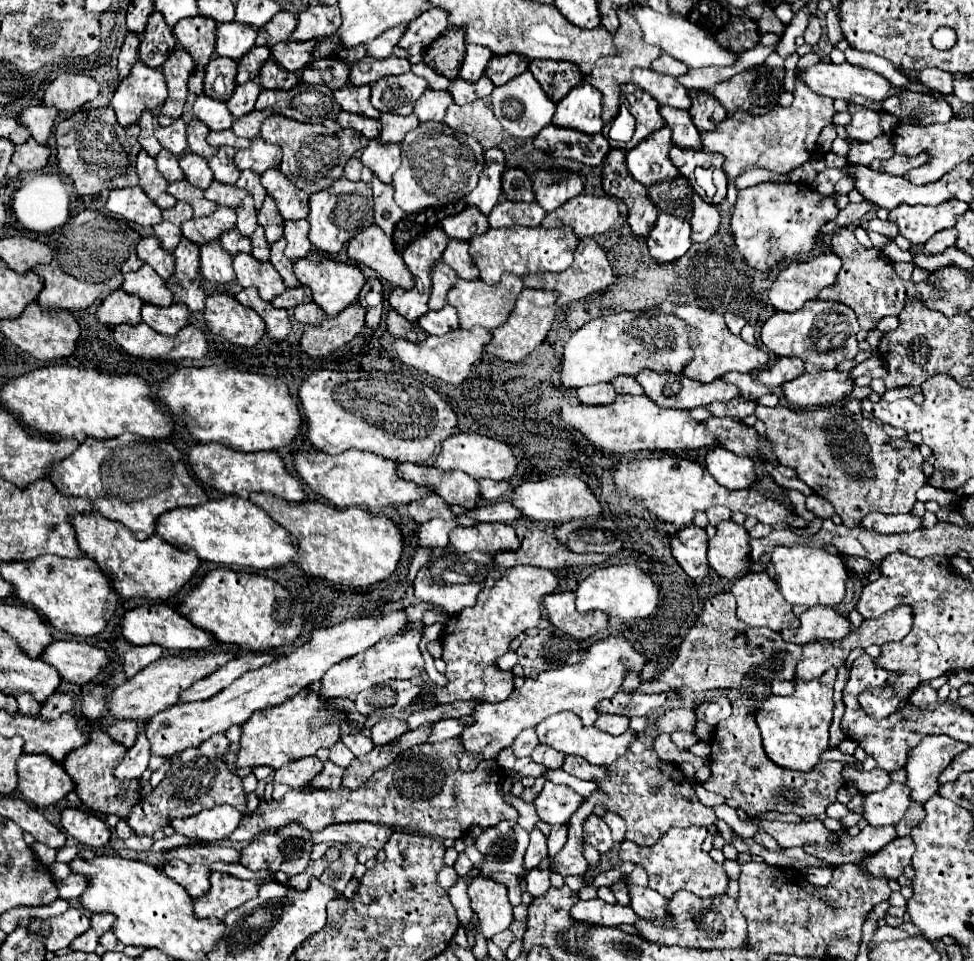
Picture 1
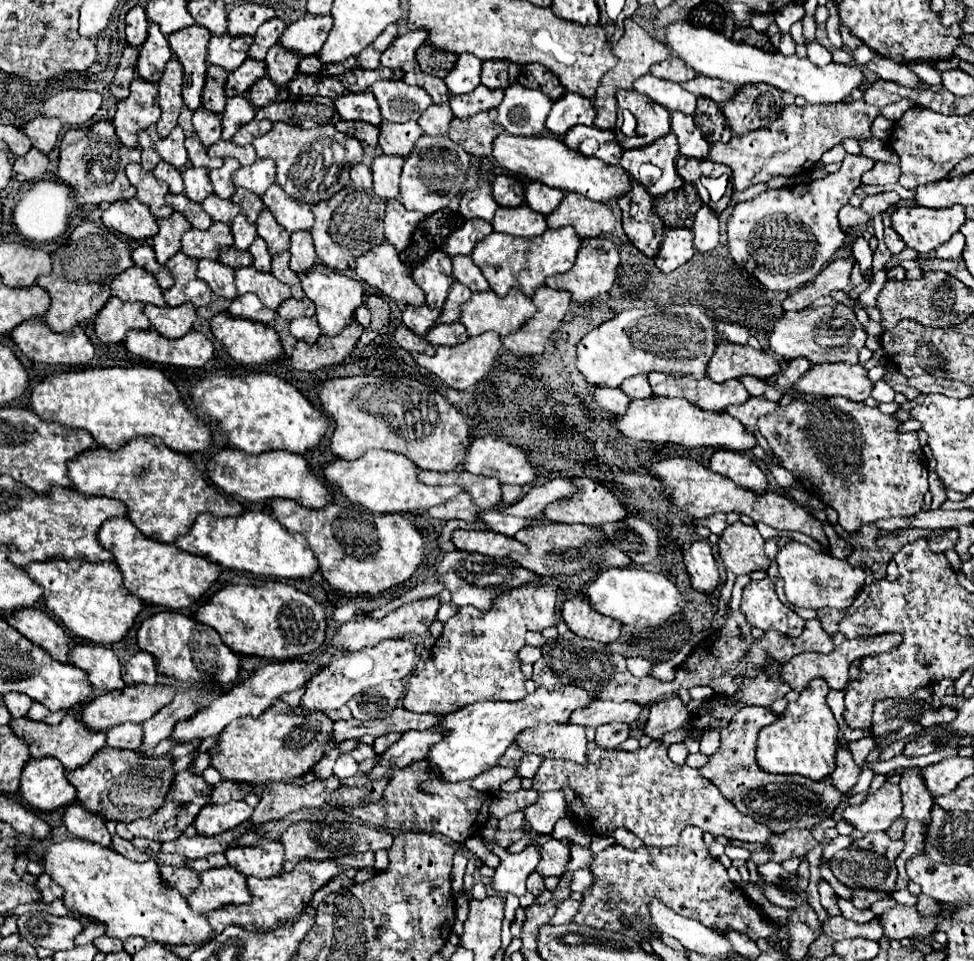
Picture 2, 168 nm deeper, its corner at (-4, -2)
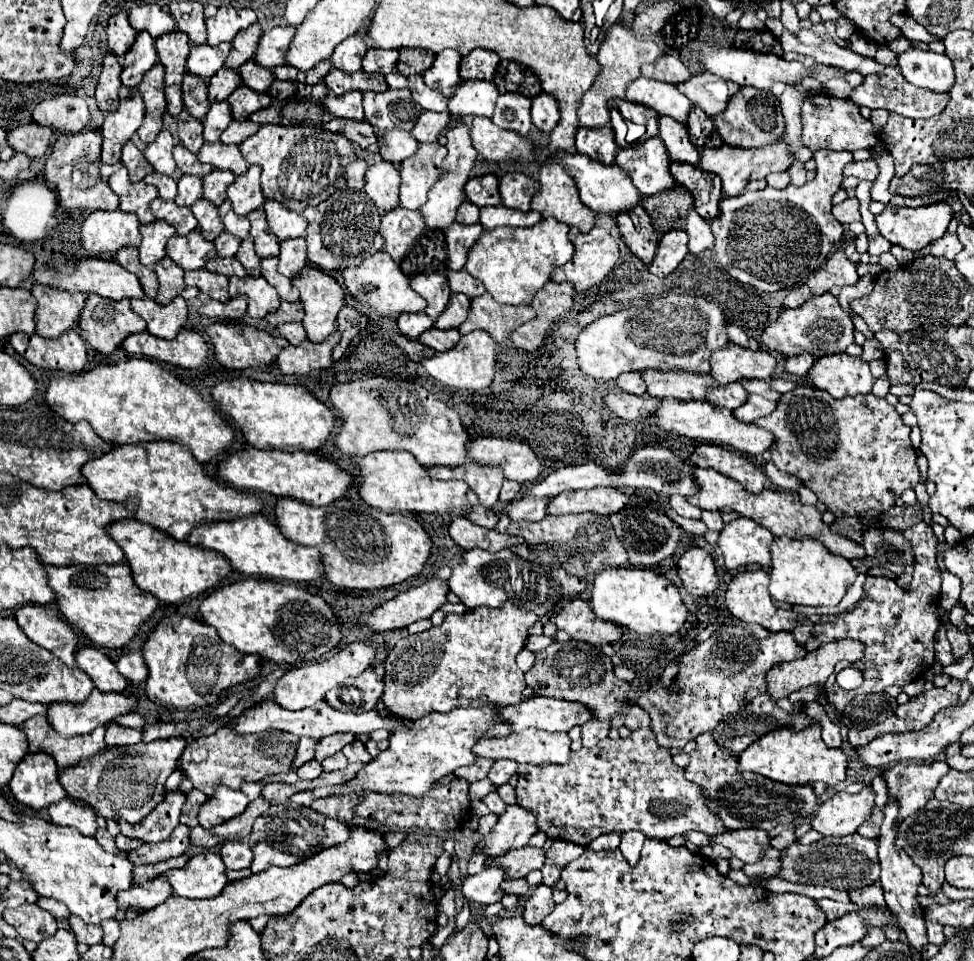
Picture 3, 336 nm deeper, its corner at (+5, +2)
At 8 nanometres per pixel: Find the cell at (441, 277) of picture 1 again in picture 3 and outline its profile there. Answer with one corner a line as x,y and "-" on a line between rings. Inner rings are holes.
452,292
452,296
450,296
450,304
448,304
446,310
442,312
442,316
438,316
434,328
442,328
442,330
458,328
458,326
466,320
468,308
470,308
470,298
464,296
464,294

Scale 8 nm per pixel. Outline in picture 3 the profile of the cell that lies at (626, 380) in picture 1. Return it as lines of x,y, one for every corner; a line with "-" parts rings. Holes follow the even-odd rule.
624,372
622,376
616,378
616,386
622,388
624,392
636,394
636,396
642,396
646,392
646,384
644,384
640,372

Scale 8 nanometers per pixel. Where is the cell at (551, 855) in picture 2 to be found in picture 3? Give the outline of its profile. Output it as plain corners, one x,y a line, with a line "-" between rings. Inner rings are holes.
524,846
506,852
494,860
494,866
502,866
508,872
508,878
524,878
530,870
540,870
546,862
546,852
542,848

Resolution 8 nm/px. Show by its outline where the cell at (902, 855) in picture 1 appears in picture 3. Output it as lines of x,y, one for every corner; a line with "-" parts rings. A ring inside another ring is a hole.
858,832
850,836
828,836
818,840
812,846
794,844
784,850
782,856
782,872
780,878
798,882
798,884
816,884
816,886
828,886
838,890
850,890
850,888
862,888
878,882
878,842
860,836

